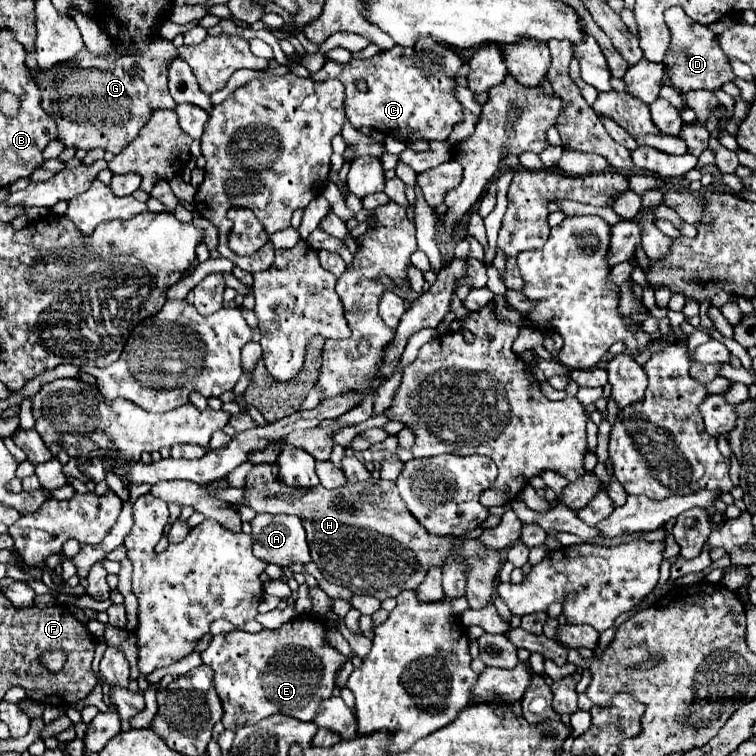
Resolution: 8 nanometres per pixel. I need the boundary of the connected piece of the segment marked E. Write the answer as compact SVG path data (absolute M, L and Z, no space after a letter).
M298 616L276 630L262 630L258 634L234 630L234 632L218 634L212 638L210 646L202 652L202 660L214 670L214 688L224 708L220 720L222 726L238 728L244 724L256 724L272 714L286 714L302 722L312 722L320 702L332 696L336 672L348 658L344 658L326 642L326 626L322 620Z

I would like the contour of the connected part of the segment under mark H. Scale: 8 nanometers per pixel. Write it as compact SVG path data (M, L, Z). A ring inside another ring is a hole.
M256 468L246 484L244 504L256 512L268 514L296 514L300 516L308 534L310 554L314 564L320 568L328 582L344 586L354 594L368 594L380 600L396 598L402 590L416 590L420 582L426 578L430 568L444 568L446 558L460 558L468 568L466 576L466 600L470 608L484 608L498 584L498 570L500 570L500 552L490 550L480 542L480 538L468 538L460 544L454 542L454 536L432 536L420 526L420 522L410 514L404 500L398 494L394 482L388 480L370 480L348 484L342 490L326 490L324 486L316 486L314 490L286 490L282 482L278 482L278 468Z

